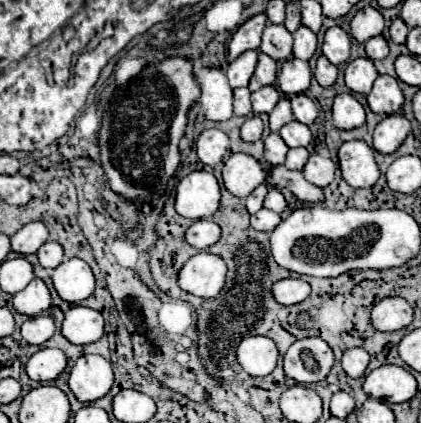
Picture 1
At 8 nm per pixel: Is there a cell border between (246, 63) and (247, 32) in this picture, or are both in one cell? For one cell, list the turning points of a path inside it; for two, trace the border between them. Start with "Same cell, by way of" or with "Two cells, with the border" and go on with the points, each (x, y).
Two cells, with the border (229, 62), (234, 61), (234, 59), (237, 59), (240, 55), (242, 55), (242, 53), (245, 53), (246, 51), (257, 50)

